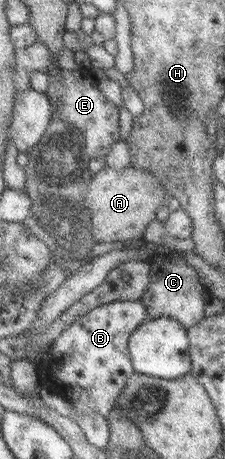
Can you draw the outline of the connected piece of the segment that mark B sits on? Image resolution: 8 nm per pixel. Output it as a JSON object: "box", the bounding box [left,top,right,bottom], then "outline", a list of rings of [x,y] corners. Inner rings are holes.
{"box":[48,299,148,417],"outline":[[[137,299],[136,301],[117,301],[111,304],[101,305],[91,310],[87,314],[79,317],[48,350],[49,372],[51,376],[59,382],[62,397],[71,405],[75,413],[83,411],[93,411],[93,413],[103,414],[106,417],[110,414],[117,403],[117,399],[127,386],[127,381],[135,368],[132,354],[129,350],[131,335],[148,320],[147,306]]]}

